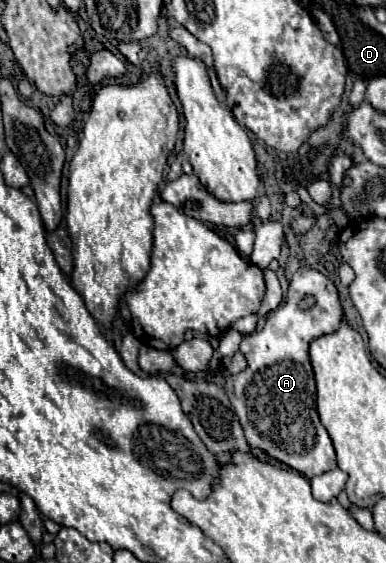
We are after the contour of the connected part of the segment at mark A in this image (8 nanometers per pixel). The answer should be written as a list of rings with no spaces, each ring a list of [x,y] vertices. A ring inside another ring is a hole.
[[[298,269],[290,281],[284,303],[268,315],[260,331],[244,335],[240,351],[246,355],[248,367],[226,381],[228,399],[240,419],[248,445],[302,473],[306,479],[336,467],[332,439],[316,413],[316,387],[308,359],[308,343],[336,331],[340,321],[342,307],[334,283],[320,271]],[[266,361],[272,361],[272,365],[264,365]]]

